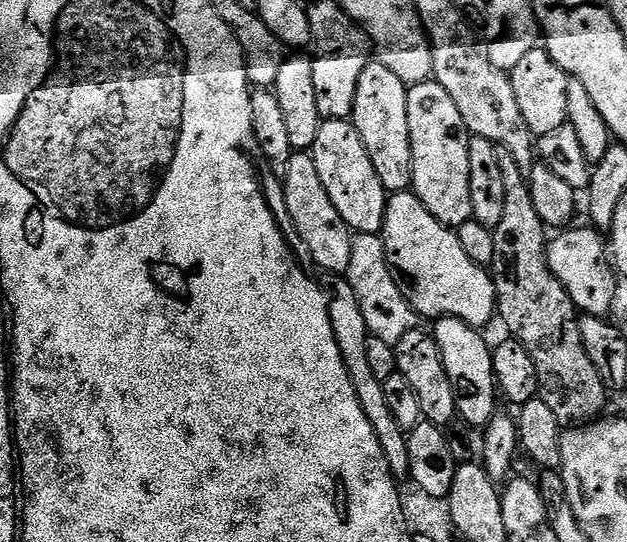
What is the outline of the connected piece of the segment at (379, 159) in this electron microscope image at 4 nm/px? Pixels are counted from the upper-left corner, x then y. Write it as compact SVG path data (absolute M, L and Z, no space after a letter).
M381 61L366 64L356 85L356 101L352 116L354 128L368 149L372 169L387 193L411 190L414 181L412 169L412 137L408 133L408 85Z

